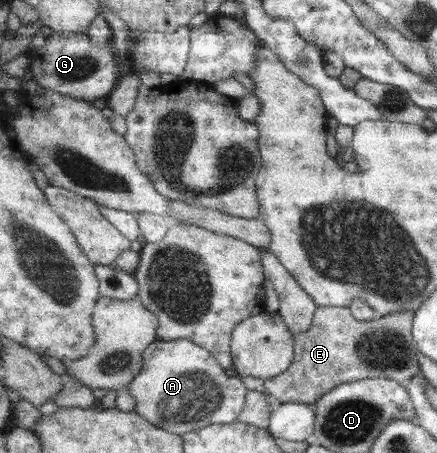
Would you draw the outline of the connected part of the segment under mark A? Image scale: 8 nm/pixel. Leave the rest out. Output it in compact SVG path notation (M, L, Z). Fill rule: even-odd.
M178 338L172 341L154 340L142 355L142 368L130 382L130 395L136 401L135 412L159 429L182 436L183 434L207 427L211 424L236 422L244 409L246 385L233 371L224 370L212 354L193 341Z

